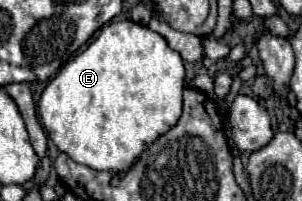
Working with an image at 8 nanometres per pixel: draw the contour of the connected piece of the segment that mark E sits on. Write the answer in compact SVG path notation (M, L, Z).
M128 19L126 21L112 21L112 23L104 25L100 29L100 35L46 85L46 89L42 91L40 101L38 101L38 111L40 111L42 127L46 129L48 137L72 161L88 165L88 167L98 169L98 171L122 171L122 169L128 169L132 165L132 161L144 149L148 149L162 133L166 133L166 131L170 131L174 127L174 123L178 121L178 117L182 113L182 89L184 89L184 65L182 65L182 57L168 47L168 43L164 41L164 37L160 37L158 33L154 33L152 29L148 29L146 25L138 25L138 23L128 21Z

